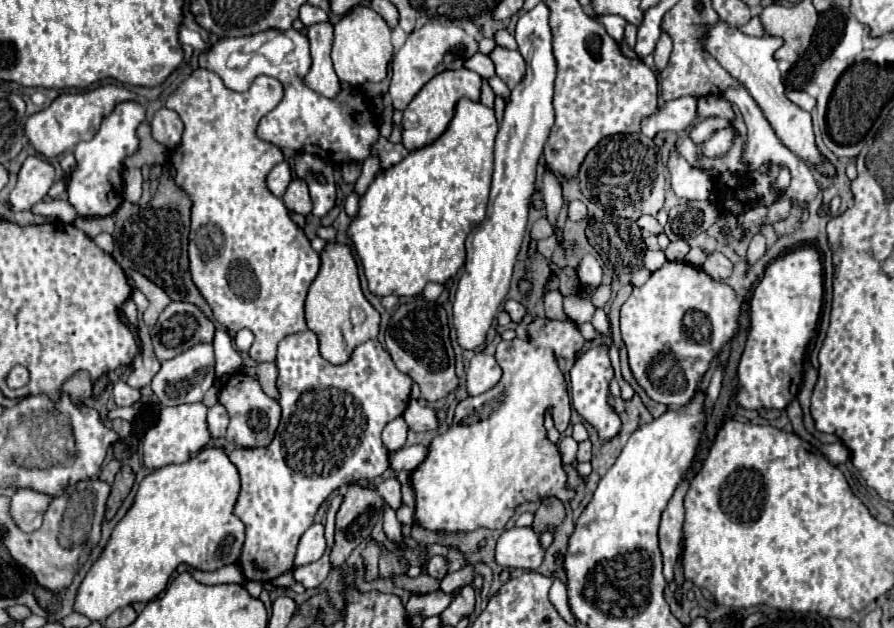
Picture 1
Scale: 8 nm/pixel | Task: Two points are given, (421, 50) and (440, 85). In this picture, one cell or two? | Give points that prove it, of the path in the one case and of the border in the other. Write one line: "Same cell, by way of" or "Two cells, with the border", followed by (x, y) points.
Two cells, with the border (403, 111), (405, 111), (405, 108), (409, 106), (413, 98), (417, 96), (419, 90), (431, 78), (445, 70), (454, 70), (462, 67)

